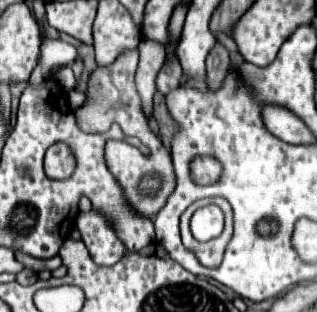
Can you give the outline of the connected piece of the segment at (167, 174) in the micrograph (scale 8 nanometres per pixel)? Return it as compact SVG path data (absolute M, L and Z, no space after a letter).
M127 51L127 55L119 55L119 59L115 59L115 63L111 63L111 67L95 67L95 71L89 75L89 83L85 89L85 97L87 103L83 103L83 107L79 107L79 111L73 111L75 121L79 125L81 131L85 133L107 133L111 129L113 123L117 123L125 135L123 141L115 141L115 139L107 139L105 141L105 163L107 169L119 179L119 183L125 189L125 195L129 195L129 199L135 197L135 183L139 183L139 179L143 179L143 175L159 175L163 179L163 187L159 191L159 199L155 199L155 205L141 201L137 197L135 207L145 215L145 217L153 217L159 213L159 209L163 207L163 203L167 201L167 197L171 195L171 191L175 189L175 171L173 171L173 163L171 163L171 155L169 151L161 145L159 137L149 129L149 123L141 111L141 99L137 95L135 89L135 69L137 69L137 61L139 61L139 51Z

